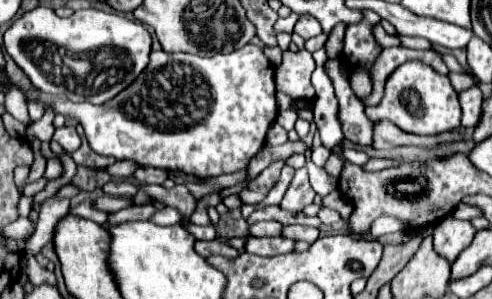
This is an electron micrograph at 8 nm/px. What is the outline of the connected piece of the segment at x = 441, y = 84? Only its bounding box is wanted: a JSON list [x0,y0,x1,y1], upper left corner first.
[366,61,460,135]

